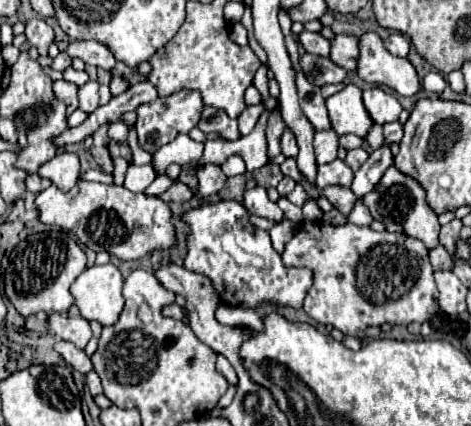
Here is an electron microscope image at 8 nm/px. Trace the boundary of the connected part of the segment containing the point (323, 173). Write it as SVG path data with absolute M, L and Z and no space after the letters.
M335 159L331 163L325 163L325 165L317 167L315 185L319 189L323 189L327 185L345 185L345 187L349 187L351 179L353 179L353 171L345 165L345 161Z

